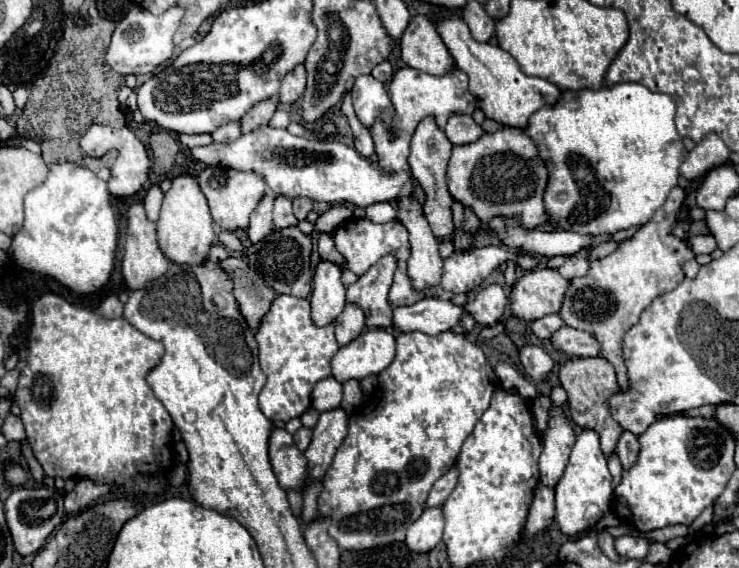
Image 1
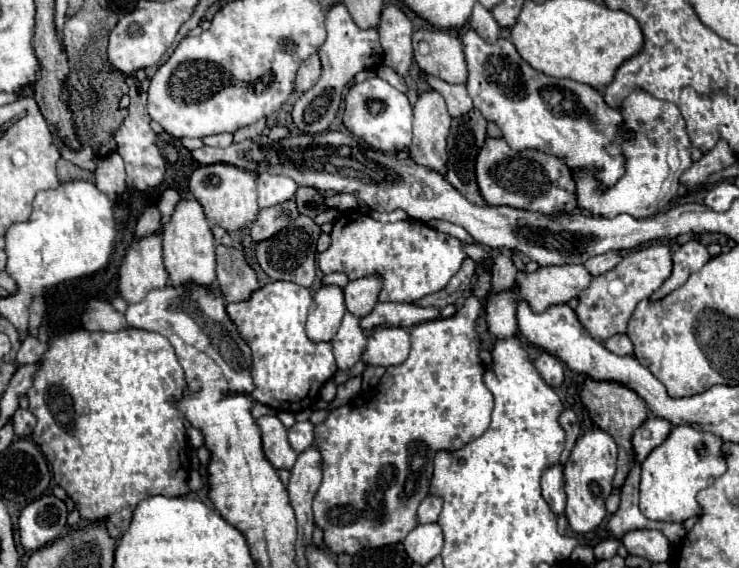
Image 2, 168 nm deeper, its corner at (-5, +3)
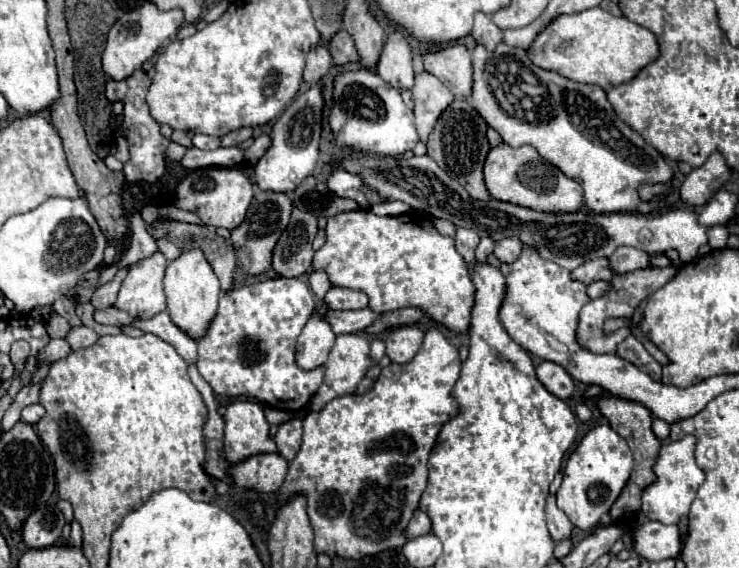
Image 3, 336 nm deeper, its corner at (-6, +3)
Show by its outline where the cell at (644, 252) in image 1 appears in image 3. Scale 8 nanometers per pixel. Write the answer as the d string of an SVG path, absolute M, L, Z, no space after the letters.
M645 266L645 268L633 270L633 272L627 272L627 274L615 274L615 276L609 280L611 288L605 290L599 298L589 300L589 302L583 306L583 310L581 310L581 314L579 314L579 328L577 328L579 344L583 344L583 346L589 348L591 352L599 352L599 354L603 354L603 352L615 352L617 344L619 344L621 340L625 340L625 338L631 334L631 330L629 330L629 326L623 326L623 328L619 328L619 330L607 334L607 332L603 330L605 320L609 320L609 318L631 318L633 312L637 310L637 306L639 306L649 294L653 294L659 286L663 286L665 282L669 282L669 280L675 276L675 272L677 272L675 266L667 266L667 268Z

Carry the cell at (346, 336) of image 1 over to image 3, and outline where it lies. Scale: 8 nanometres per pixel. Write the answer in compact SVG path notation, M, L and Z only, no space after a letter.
M339 334L325 362L323 386L311 398L309 410L319 412L335 396L351 394L371 364L369 338L365 334Z

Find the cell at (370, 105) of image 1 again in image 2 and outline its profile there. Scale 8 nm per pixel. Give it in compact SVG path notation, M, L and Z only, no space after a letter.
M368 78L364 82L356 82L344 100L344 126L362 138L370 148L380 152L396 154L410 146L412 142L412 106L400 90L390 86L382 78Z

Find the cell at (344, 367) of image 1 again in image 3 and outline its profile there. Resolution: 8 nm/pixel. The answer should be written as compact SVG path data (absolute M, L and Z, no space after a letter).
M399 326L385 332L383 342L385 342L385 354L389 356L389 360L403 364L417 354L423 342L423 332L415 326Z

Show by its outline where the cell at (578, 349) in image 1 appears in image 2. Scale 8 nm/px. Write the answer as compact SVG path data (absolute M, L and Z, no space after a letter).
M624 334L612 336L610 340L604 342L604 346L606 346L610 352L618 354L618 356L622 356L622 354L634 354L634 344L632 344L632 340L630 340L628 336L624 336Z

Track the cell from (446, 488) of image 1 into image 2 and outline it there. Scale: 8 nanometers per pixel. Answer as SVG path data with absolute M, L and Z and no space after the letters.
M426 496L418 506L418 524L422 522L436 522L442 510L442 500L436 496Z

